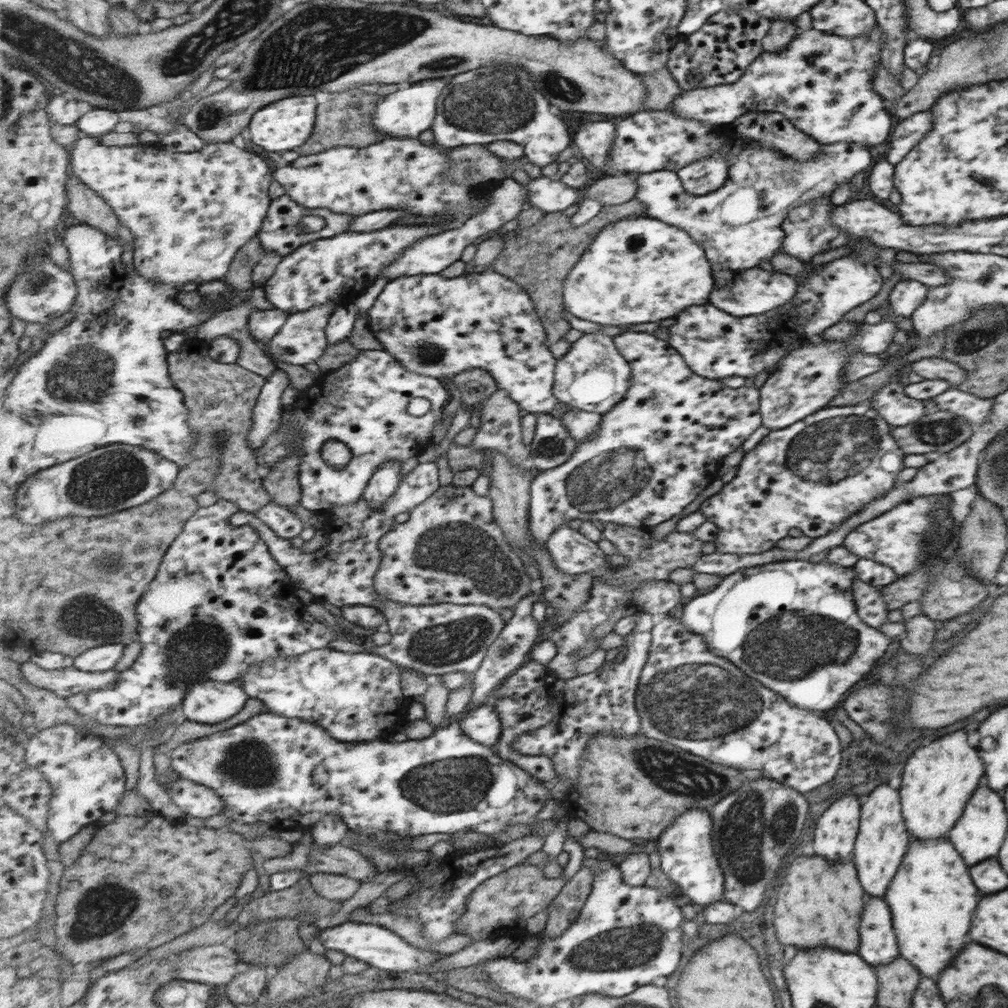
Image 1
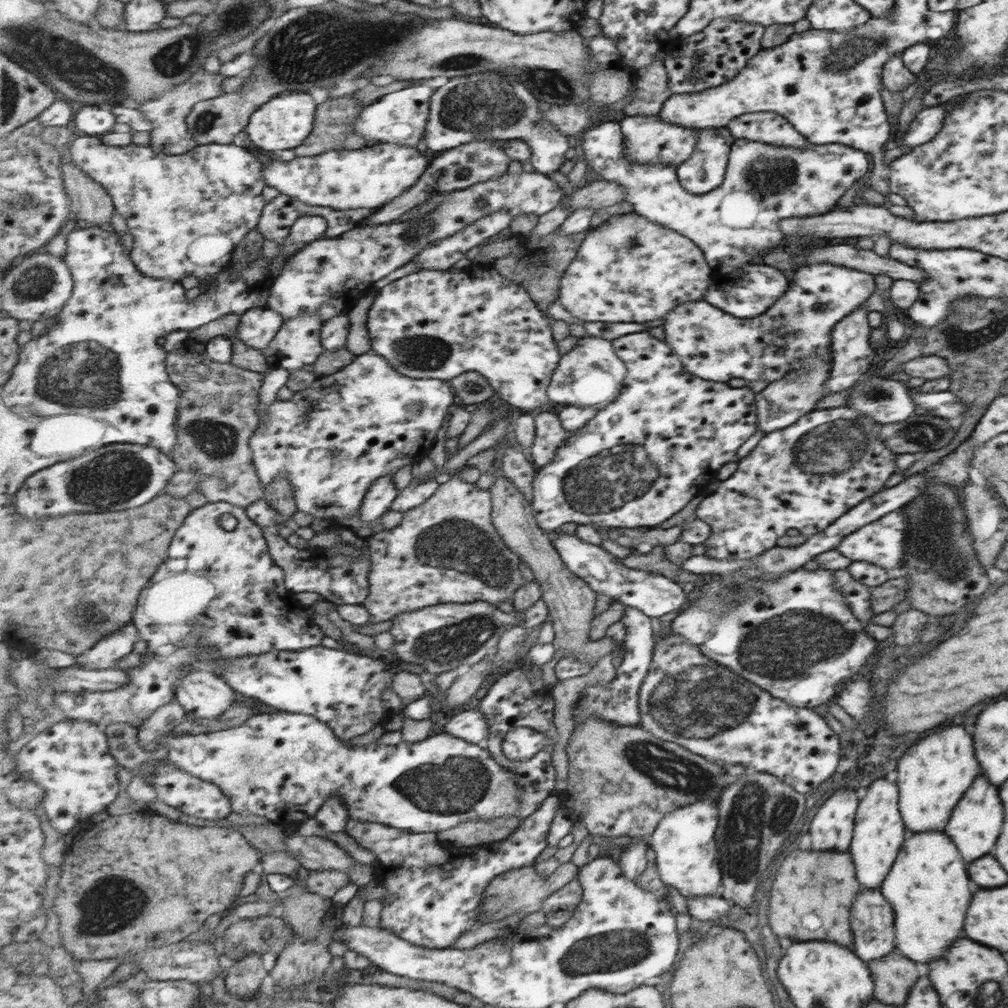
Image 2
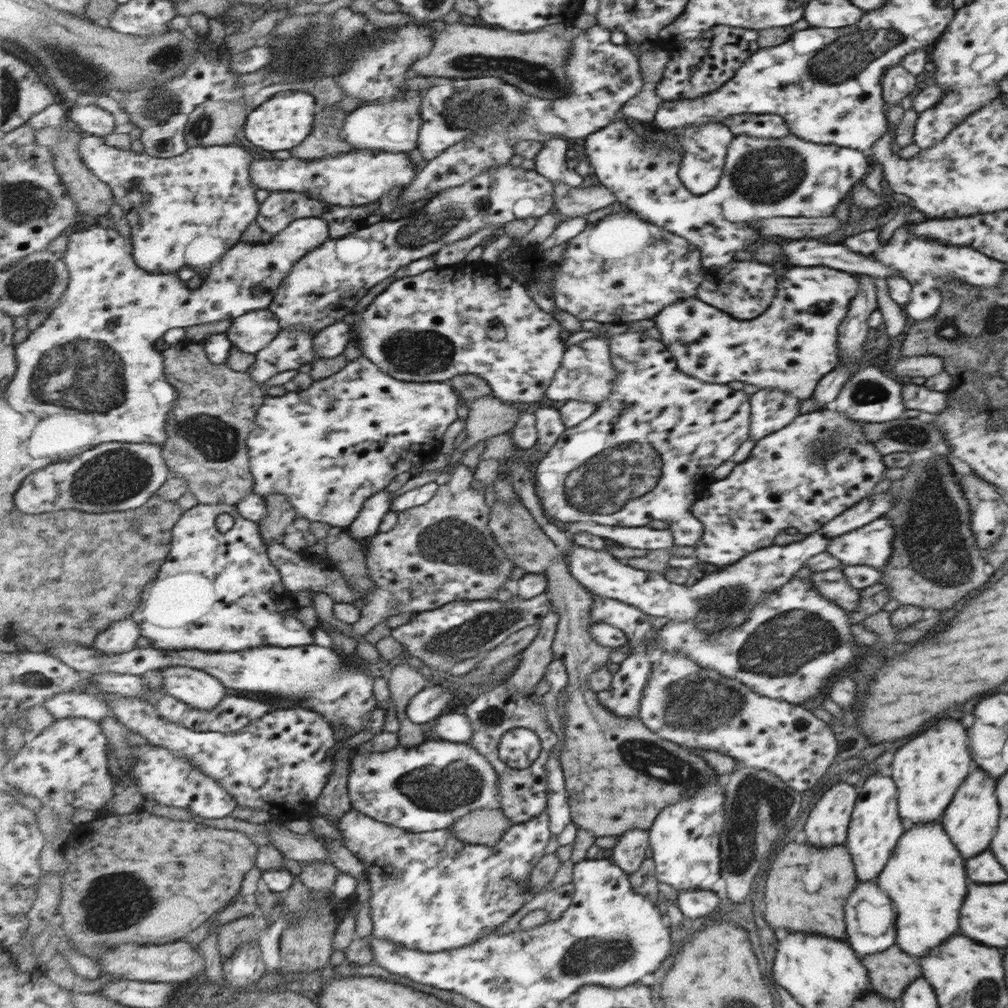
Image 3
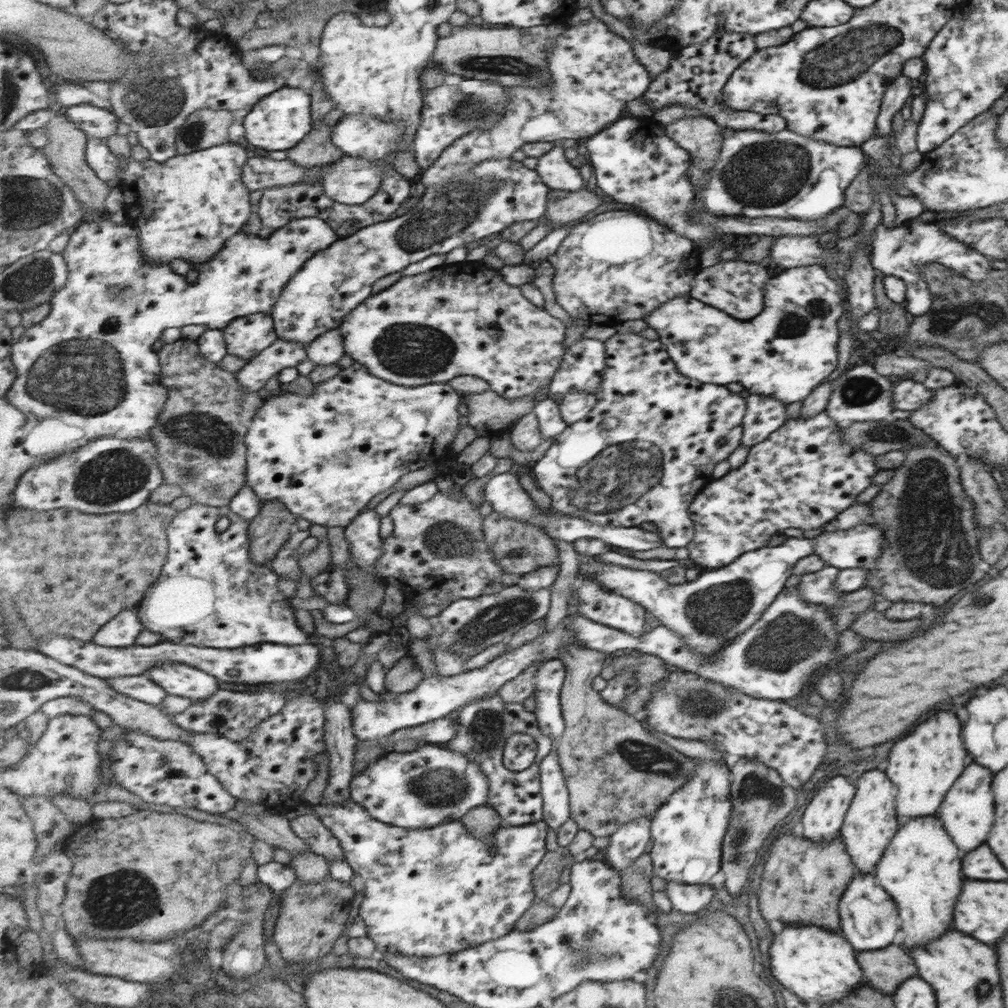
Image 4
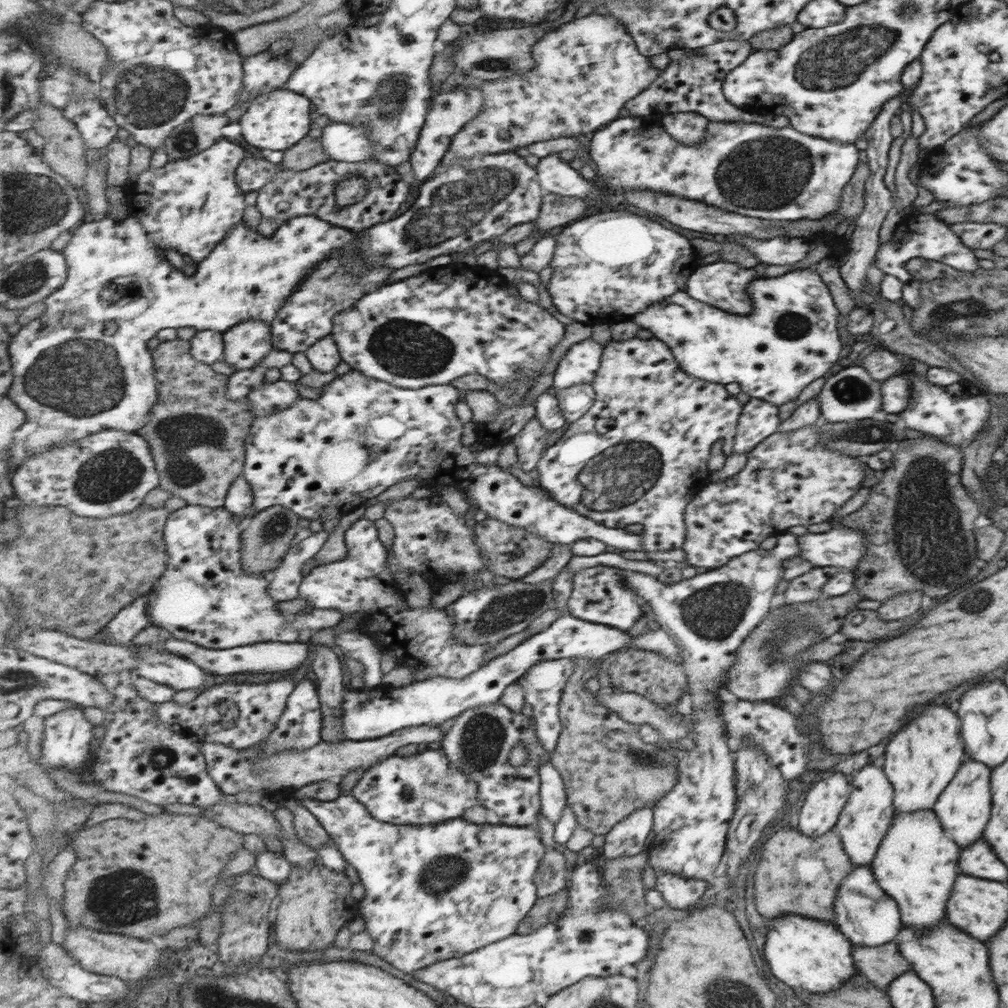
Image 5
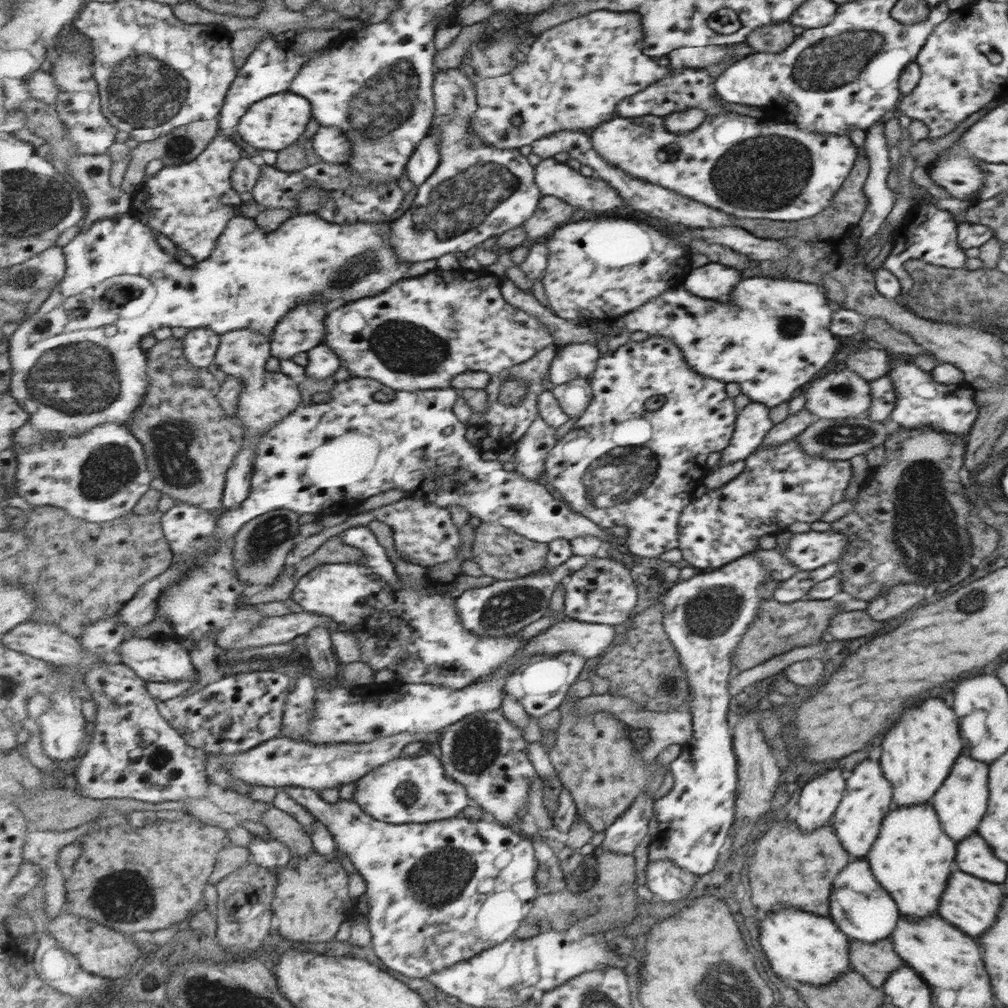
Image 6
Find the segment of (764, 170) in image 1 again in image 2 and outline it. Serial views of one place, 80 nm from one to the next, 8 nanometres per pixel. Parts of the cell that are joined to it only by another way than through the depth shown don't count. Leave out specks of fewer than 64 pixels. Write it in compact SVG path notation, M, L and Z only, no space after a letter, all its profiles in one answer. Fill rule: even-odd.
M606 120L582 133L581 147L583 149L582 157L597 174L605 180L616 182L626 190L626 201L634 206L635 213L648 218L651 222L660 224L662 227L675 230L691 242L696 243L703 251L704 258L707 260L708 266L712 268L713 273L721 276L729 274L743 264L751 264L753 256L759 256L759 254L763 254L764 250L776 247L779 240L783 238L779 229L779 220L782 218L825 214L836 207L837 200L845 194L845 190L853 182L859 180L869 170L870 164L868 153L843 144L815 145L805 143L802 149L794 149L765 144L764 142L753 142L747 139L734 139L728 153L724 180L716 189L696 195L684 189L681 182L676 178L675 168L671 165L663 163L640 165L634 163L624 153L626 149L624 131L617 121ZM723 226L725 226L725 230L727 228L735 228L735 232L743 230L739 234L731 234L731 238L733 240L745 238L745 244L713 246L713 236L715 236L713 230L715 228L723 230Z

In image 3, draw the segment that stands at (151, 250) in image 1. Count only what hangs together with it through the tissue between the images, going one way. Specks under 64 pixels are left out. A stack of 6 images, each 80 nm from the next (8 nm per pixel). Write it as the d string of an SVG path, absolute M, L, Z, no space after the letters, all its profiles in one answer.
M87 136L79 145L85 164L113 189L117 204L125 211L132 228L134 254L137 264L151 274L176 274L183 266L191 266L197 273L204 273L217 266L221 259L241 241L247 227L260 213L257 202L259 187L252 181L250 171L257 155L247 152L241 144L199 146L187 149L171 158L155 158L145 150L135 153L109 146L104 137Z

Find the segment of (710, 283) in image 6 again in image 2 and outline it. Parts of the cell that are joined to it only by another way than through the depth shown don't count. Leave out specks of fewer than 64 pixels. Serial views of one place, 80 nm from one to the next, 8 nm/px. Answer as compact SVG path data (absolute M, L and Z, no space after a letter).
M746 263L725 276L714 273L712 284L709 285L708 292L704 294L703 301L734 318L759 317L759 314L763 314L783 296L783 292L789 286L789 281L788 274L775 268L763 264Z

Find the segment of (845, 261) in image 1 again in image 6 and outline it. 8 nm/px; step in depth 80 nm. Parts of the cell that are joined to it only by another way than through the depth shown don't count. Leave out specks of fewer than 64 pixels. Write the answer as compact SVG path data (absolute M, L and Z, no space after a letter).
M746 277L737 282L729 294L731 300L721 304L717 300L705 300L692 296L681 286L669 289L641 306L639 310L604 322L609 326L625 329L629 333L645 332L652 337L663 337L679 346L685 360L701 376L721 382L737 383L740 393L751 402L763 403L770 408L789 400L809 378L813 378L837 350L837 340L830 330L833 314L827 308L823 290L813 283L801 282L795 278Z

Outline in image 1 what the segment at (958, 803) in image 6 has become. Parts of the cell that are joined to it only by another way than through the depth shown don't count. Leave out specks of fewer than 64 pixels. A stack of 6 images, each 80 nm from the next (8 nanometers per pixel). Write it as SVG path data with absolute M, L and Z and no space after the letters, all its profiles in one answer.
M977 786L977 794L969 798L969 806L965 806L965 814L960 815L961 818L957 818L957 826L953 826L953 834L949 834L949 838L953 838L953 846L961 850L961 858L965 858L965 862L969 862L971 866L989 856L995 856L1007 828L1007 814L1001 796L989 790L987 786Z

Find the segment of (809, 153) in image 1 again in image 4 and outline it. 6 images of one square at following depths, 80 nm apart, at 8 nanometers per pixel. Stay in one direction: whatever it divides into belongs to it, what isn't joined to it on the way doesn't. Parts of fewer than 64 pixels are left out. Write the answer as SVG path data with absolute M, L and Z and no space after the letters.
M719 27L716 33L707 38L705 42L688 44L671 52L668 67L654 78L648 92L644 94L644 100L655 112L664 106L678 104L685 108L694 108L704 112L713 122L728 129L753 129L762 130L766 133L779 132L786 128L786 120L781 116L776 114L748 114L746 111L730 109L721 102L723 86L731 78L733 70L744 61L748 61L756 49L753 34L741 34Z

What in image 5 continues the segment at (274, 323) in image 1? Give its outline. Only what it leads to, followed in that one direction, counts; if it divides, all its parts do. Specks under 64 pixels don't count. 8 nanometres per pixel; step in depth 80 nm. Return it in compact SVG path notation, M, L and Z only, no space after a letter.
M263 321L241 323L224 334L224 362L236 368L236 371L255 368L274 349L272 325Z

